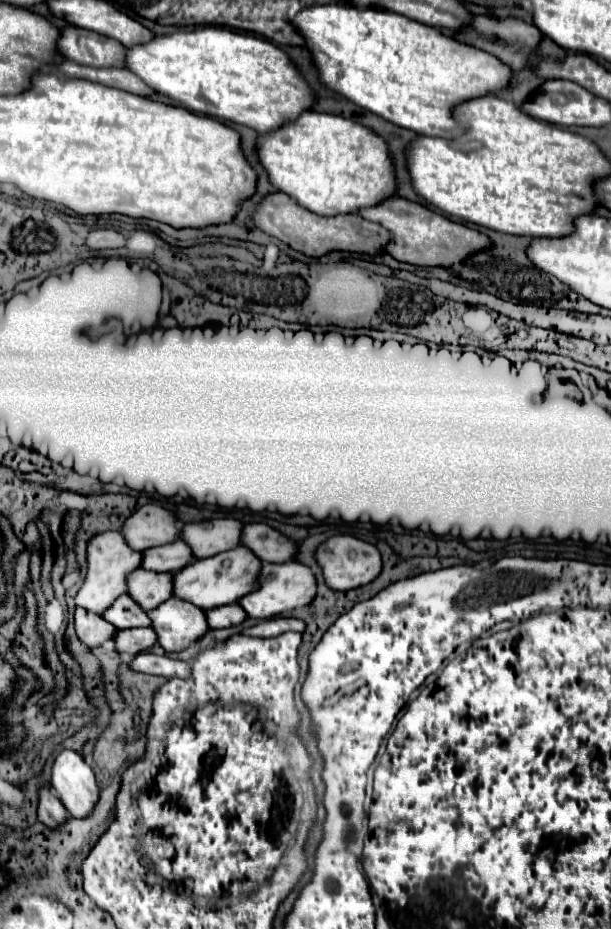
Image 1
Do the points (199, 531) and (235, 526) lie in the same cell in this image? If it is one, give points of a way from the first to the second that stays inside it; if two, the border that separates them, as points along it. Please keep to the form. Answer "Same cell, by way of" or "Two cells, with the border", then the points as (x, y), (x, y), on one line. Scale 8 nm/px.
Same cell, by way of (217, 534)

